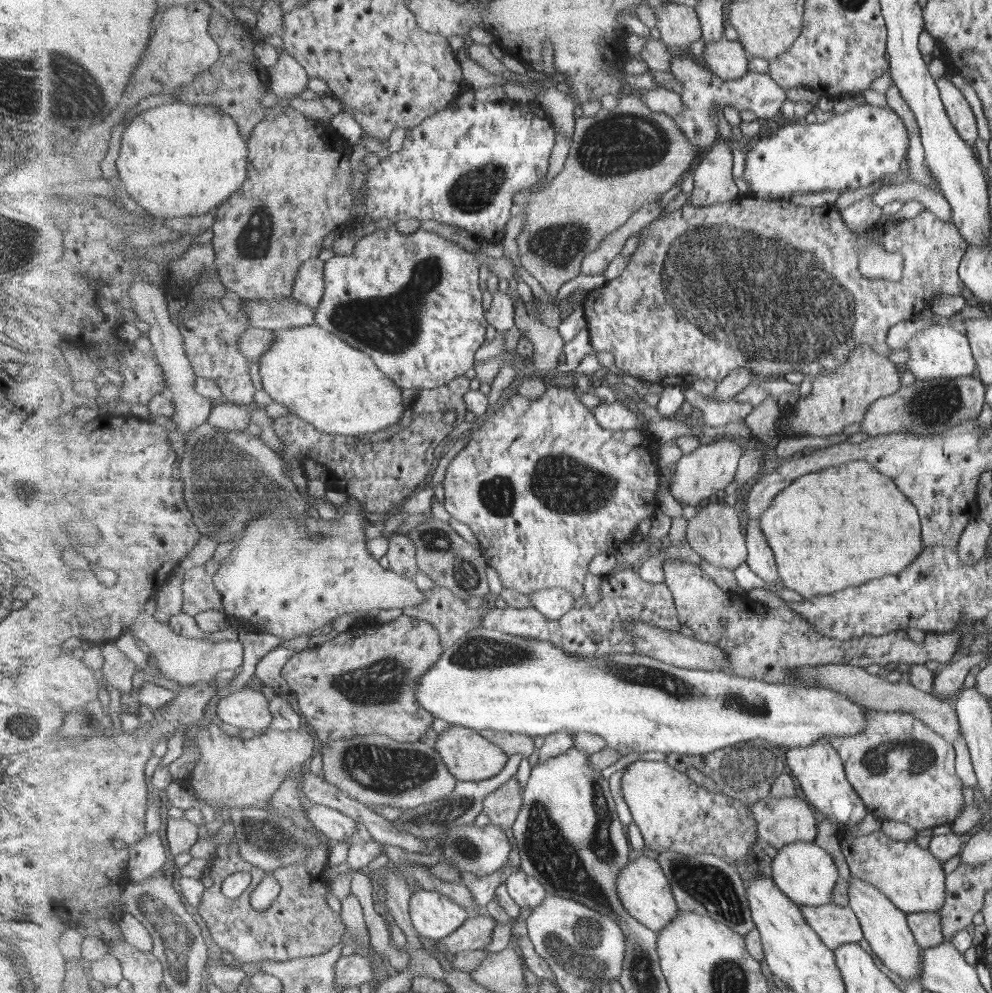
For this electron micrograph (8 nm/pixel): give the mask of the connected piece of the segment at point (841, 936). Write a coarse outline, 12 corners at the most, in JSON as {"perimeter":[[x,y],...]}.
{"perimeter":[[800,905],[832,950],[866,938],[852,906]]}

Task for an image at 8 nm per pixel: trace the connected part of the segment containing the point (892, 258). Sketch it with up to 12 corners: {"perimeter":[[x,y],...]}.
{"perimeter":[[870,238],[860,268],[868,278],[897,282],[904,257]]}

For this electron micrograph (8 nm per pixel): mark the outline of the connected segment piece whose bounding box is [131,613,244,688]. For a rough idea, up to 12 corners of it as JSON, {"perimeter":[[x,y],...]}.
{"perimeter":[[140,613],[132,634],[181,688],[244,664],[244,640],[179,634]]}

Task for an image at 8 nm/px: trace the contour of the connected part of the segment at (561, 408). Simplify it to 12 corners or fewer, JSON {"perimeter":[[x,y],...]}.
{"perimeter":[[516,395],[445,509],[503,587],[584,596],[658,512],[660,445]]}

